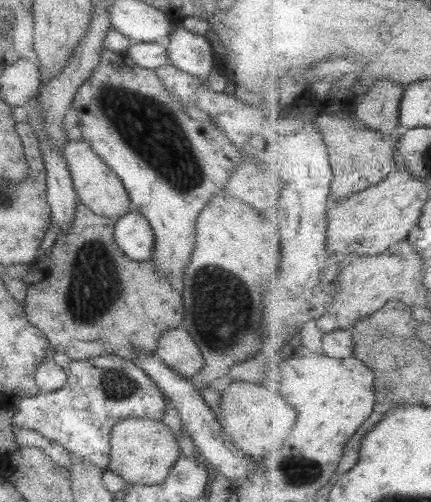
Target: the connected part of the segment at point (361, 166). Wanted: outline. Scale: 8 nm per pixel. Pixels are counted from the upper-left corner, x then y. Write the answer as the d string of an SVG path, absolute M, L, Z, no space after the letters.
M320 115L315 119L316 127L328 145L328 154L331 156L333 179L331 182L331 203L342 201L354 193L377 185L391 172L400 168L394 159L394 146L400 139L390 135L382 136L362 126L357 126L349 117Z

